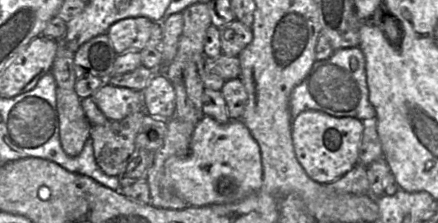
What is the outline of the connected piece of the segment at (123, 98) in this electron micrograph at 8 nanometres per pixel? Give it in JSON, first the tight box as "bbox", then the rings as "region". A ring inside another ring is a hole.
{"bbox":[91,81,144,121],"region":[[[106,81],[91,97],[110,121],[120,121],[131,113],[144,110],[141,92],[113,86]]]}

